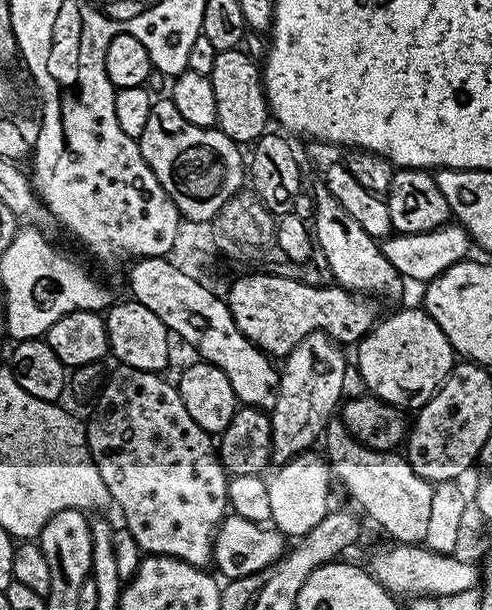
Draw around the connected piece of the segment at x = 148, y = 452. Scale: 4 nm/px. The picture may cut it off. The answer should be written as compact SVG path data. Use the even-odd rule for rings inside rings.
M123 365L117 366L115 369L117 371L113 375L111 372L105 378L94 399L96 408L93 409L92 416L86 419L88 452L92 454L94 465L98 469L98 473L102 473L102 481L106 481L106 489L110 489L112 503L115 506L120 506L120 511L124 514L124 519L122 519L123 526L127 527L129 533L134 537L134 541L138 541L141 552L148 555L165 555L166 557L180 558L196 568L207 568L213 562L212 541L216 537L216 530L219 529L225 515L229 514L230 511L228 505L229 476L226 474L224 466L220 463L217 444L214 442L213 436L209 435L207 431L203 431L198 425L198 421L194 421L194 417L190 417L190 413L186 413L186 405L182 405L182 397L179 390L173 384L171 387L163 379L165 377L163 374Z

